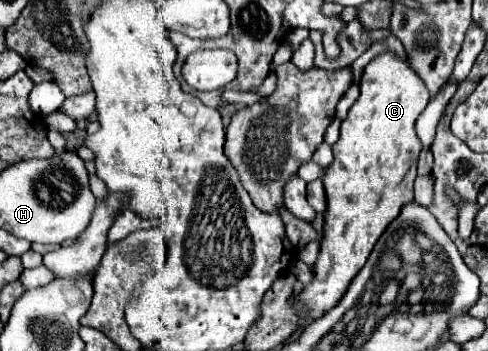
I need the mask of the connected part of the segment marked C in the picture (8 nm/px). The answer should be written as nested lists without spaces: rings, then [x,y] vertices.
[[[386,51],[374,57],[364,67],[364,75],[360,81],[360,97],[350,107],[346,119],[340,125],[340,137],[332,145],[334,163],[324,173],[324,189],[328,197],[328,211],[324,219],[326,239],[322,239],[322,249],[314,265],[314,281],[306,285],[302,295],[294,301],[298,313],[302,315],[300,325],[304,323],[306,315],[320,319],[326,311],[330,311],[330,307],[334,307],[334,303],[338,303],[338,299],[350,285],[350,279],[364,267],[378,237],[400,215],[402,207],[412,201],[416,161],[422,149],[422,143],[414,131],[414,123],[418,115],[426,109],[428,101],[430,93],[426,91],[424,81],[416,75],[408,59],[400,59],[392,51]]]

